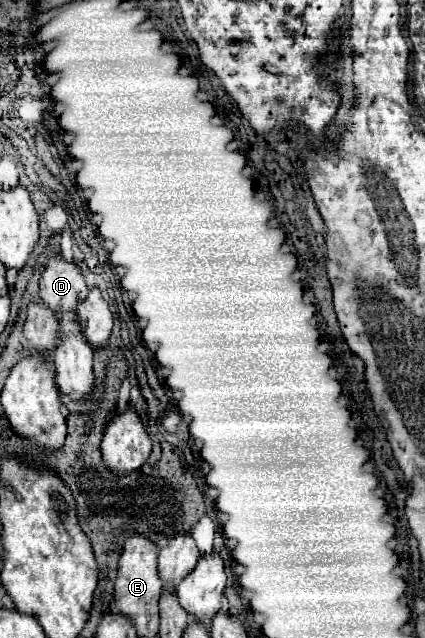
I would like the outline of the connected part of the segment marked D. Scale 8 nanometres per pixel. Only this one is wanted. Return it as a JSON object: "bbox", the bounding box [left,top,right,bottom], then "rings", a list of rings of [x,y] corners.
{"bbox":[40,254,88,314],"rings":[[[54,254],[40,276],[40,298],[56,314],[62,310],[76,310],[76,302],[88,294],[84,274],[76,262]]]}

